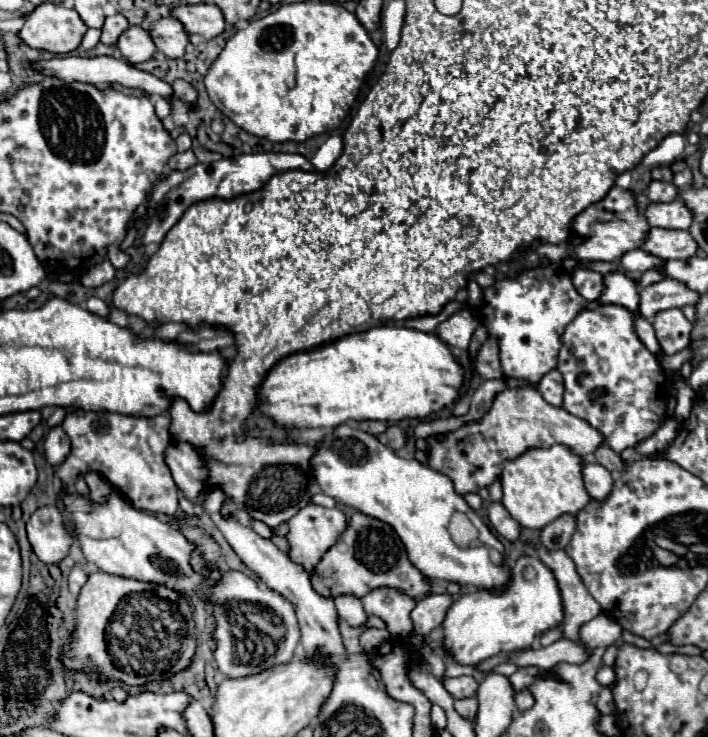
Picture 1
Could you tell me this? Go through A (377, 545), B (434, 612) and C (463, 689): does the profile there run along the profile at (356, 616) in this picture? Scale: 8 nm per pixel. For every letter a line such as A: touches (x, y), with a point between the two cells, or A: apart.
A: touches (348, 594)
B: apart
C: apart

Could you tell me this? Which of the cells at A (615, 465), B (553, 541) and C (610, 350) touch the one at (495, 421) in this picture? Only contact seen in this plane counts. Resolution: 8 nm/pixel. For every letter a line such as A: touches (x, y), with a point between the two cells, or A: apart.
A: touches (595, 449)
B: apart
C: touches (586, 421)

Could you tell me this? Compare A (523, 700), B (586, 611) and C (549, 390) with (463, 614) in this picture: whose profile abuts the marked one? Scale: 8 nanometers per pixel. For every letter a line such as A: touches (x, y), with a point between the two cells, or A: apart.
A: apart
B: touches (557, 586)
C: apart

